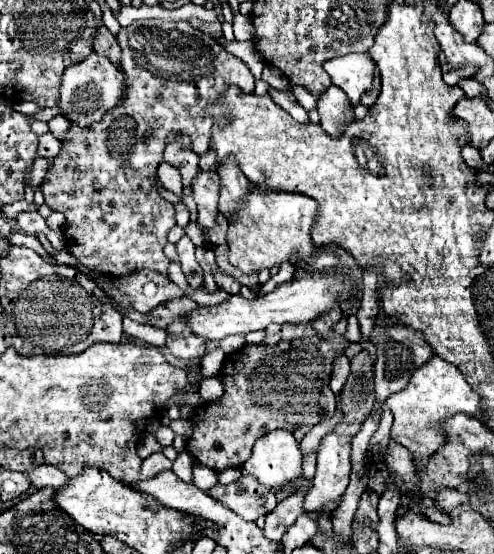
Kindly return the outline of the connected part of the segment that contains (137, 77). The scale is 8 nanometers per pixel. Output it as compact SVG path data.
M138 20L122 28L116 36L122 48L122 72L126 76L126 104L110 110L102 122L88 128L70 126L70 140L62 142L60 154L52 160L46 180L42 182L44 200L52 210L66 216L66 248L68 252L88 268L94 268L108 276L124 276L128 272L150 268L166 272L168 258L162 248L170 228L176 224L174 206L162 200L152 186L158 164L162 162L164 140L170 132L188 136L192 150L206 154L208 138L212 134L212 120L204 118L204 106L216 102L228 86L236 86L240 92L254 92L254 76L250 68L226 52L208 34L190 26L190 22L166 22L166 20Z

